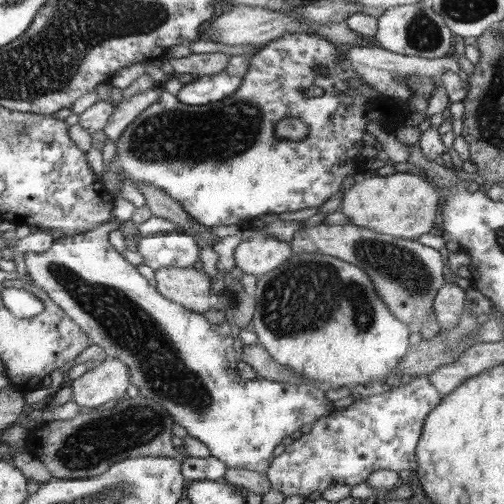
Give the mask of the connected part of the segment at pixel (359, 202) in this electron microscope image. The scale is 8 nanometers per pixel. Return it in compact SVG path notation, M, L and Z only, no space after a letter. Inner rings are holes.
M396 172L358 180L341 194L339 210L353 225L369 228L380 234L416 241L421 234L431 232L434 228L434 220L438 216L438 198L438 190L426 180L422 180L422 175Z

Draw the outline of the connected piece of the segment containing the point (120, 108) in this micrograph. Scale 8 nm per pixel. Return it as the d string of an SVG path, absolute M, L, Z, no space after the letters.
M160 87L149 88L132 98L122 99L120 101L103 130L104 134L110 140L113 140L114 144L116 144L117 140L122 136L122 133L134 122L140 113L152 106L155 102L158 102L160 98Z

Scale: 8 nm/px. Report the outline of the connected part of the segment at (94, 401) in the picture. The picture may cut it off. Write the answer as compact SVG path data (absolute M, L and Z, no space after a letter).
M106 357L98 362L92 369L86 371L82 376L72 381L70 391L72 392L72 401L76 402L83 410L90 410L110 402L118 401L126 395L126 388L131 384L129 368L125 362L117 358Z

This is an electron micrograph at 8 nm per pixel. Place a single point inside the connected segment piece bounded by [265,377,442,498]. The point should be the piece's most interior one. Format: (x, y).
(381, 432)

